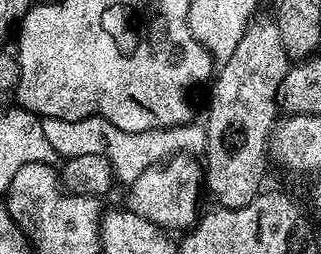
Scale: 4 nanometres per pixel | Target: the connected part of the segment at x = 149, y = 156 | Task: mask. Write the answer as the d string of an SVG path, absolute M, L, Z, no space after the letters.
M87 116L84 120L46 118L43 120L43 125L45 138L49 138L56 157L66 158L77 154L107 156L115 171L116 181L123 186L130 186L141 174L145 174L145 170L149 170L155 164L162 164L180 154L199 154L207 147L206 127L198 122L144 132L117 130L117 126L113 126L99 116Z

